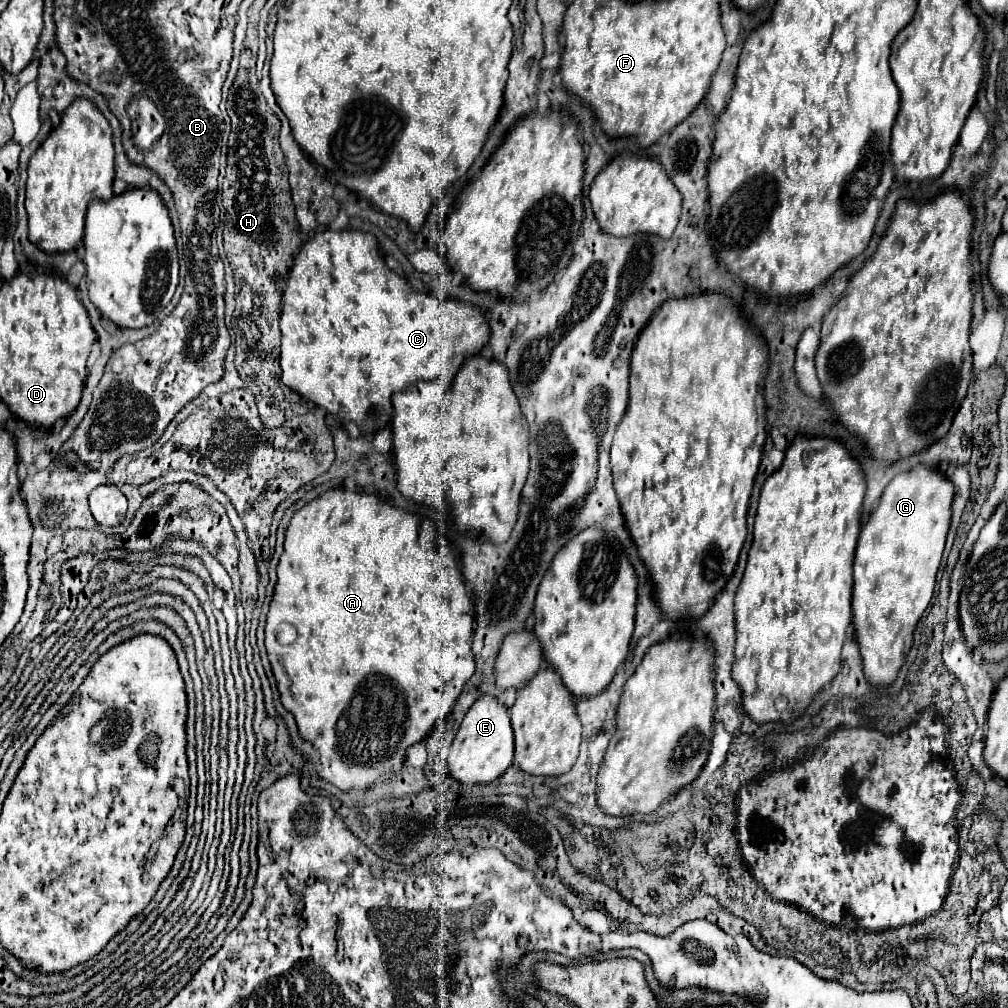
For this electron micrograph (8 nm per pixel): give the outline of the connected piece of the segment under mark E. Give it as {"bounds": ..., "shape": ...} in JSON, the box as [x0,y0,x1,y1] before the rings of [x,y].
{"bounds":[448,695,514,783],"shape":[[[482,695],[464,715],[460,729],[450,745],[448,755],[448,773],[466,783],[490,783],[498,779],[510,765],[514,755],[514,739],[510,727],[510,711],[494,695]]]}

